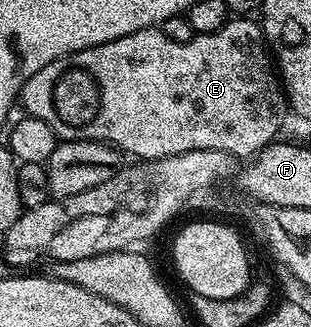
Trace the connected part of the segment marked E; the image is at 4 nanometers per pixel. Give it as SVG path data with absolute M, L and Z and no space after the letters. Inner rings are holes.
M250 16L231 17L224 24L224 28L211 34L195 34L194 38L187 42L168 40L168 36L164 36L161 28L151 28L132 32L128 36L120 36L120 40L108 40L108 44L100 44L92 48L84 48L80 52L72 52L68 56L52 60L52 64L44 64L44 68L40 68L40 72L36 72L36 76L32 76L26 81L20 95L20 106L29 117L44 120L44 124L48 124L61 141L107 142L110 146L117 146L123 155L135 154L135 159L138 160L167 158L204 148L223 150L234 155L235 159L246 160L251 156L257 156L264 147L270 145L281 135L278 133L281 132L282 125L286 122L286 114L288 115L288 99L279 75L276 73L275 63L268 53L268 43L263 35L261 25Z

